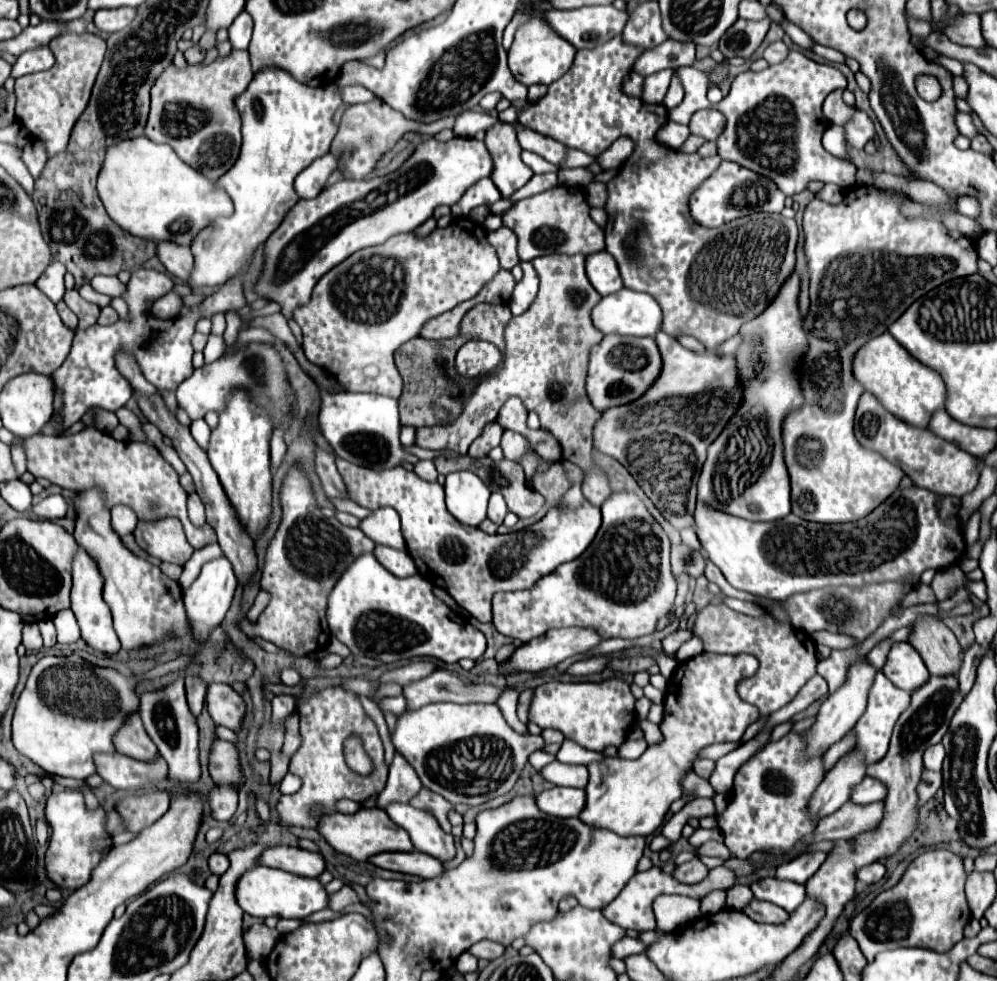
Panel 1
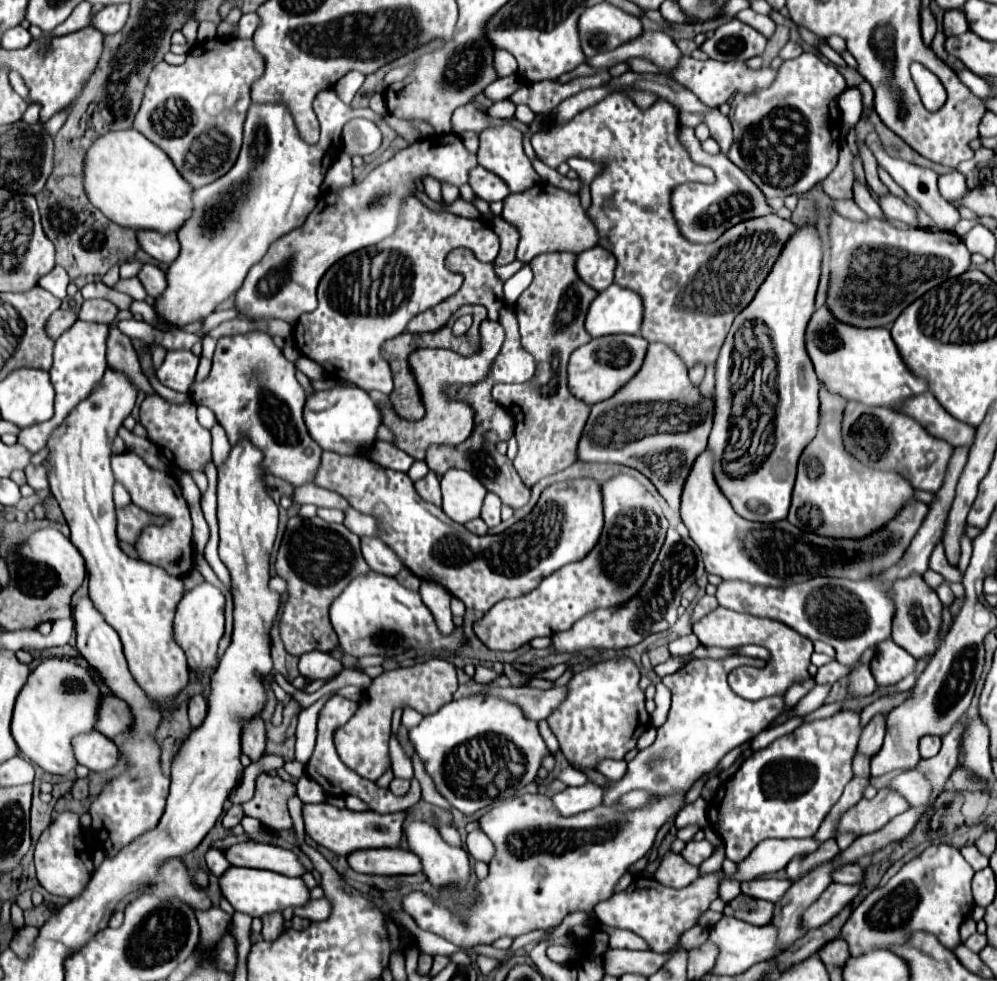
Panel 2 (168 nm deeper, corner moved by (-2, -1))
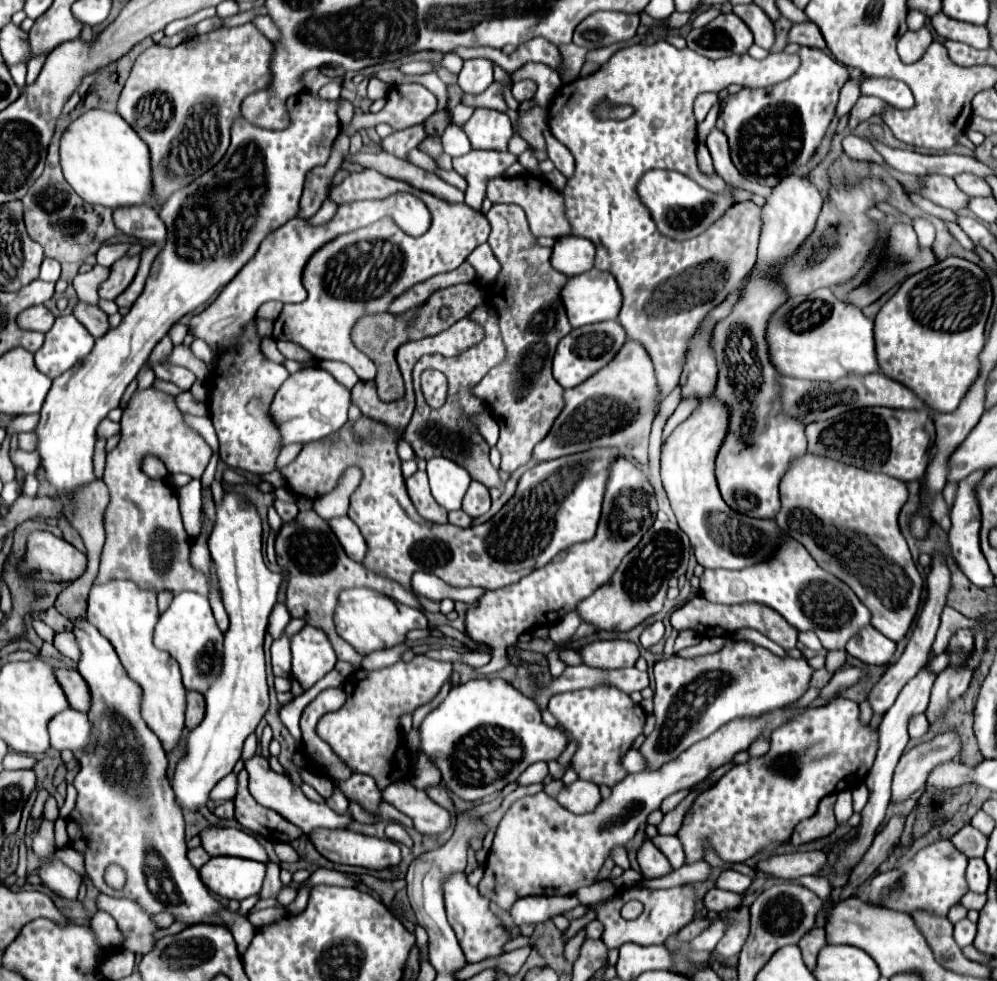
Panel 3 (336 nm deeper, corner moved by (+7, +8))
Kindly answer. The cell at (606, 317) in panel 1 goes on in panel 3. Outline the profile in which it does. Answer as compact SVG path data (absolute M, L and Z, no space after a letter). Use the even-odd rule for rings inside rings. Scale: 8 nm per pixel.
M590 269L588 273L582 273L580 277L570 277L564 283L564 289L560 289L560 297L564 301L564 309L568 313L568 321L572 327L616 319L622 307L622 293L616 279L610 273L600 269Z

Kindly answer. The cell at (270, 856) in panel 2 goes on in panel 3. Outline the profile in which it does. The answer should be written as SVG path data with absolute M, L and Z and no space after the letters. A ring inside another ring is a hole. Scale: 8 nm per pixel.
M206 827L204 831L200 831L200 841L208 855L232 855L268 863L268 855L260 841L250 833L244 833L242 829Z

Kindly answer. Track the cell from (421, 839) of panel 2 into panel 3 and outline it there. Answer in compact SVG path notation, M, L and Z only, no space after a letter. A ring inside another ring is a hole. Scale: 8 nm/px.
M464 873L452 875L446 885L446 913L448 913L448 923L454 929L460 947L464 951L464 957L468 963L478 963L488 957L498 957L504 953L504 945L512 939L510 931L502 925L502 921L490 911L490 901L480 895L480 891L472 885L468 885Z

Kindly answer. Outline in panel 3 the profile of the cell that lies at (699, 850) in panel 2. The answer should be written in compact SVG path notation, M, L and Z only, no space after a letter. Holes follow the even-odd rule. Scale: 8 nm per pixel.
M656 835L652 837L652 843L664 853L664 857L670 861L672 869L680 869L684 865L684 851L674 835Z

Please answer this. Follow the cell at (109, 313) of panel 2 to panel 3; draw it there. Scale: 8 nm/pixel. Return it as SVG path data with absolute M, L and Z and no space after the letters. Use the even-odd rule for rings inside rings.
M94 265L92 271L84 273L84 275L76 275L74 279L74 289L78 293L78 299L84 301L84 303L90 303L90 305L96 305L98 303L98 285L108 277L108 269L100 267L100 265Z

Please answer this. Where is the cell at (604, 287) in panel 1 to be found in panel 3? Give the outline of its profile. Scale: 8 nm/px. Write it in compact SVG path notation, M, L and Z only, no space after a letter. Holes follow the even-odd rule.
M566 235L554 243L550 263L556 271L564 273L566 277L574 277L574 275L580 275L580 273L592 269L594 253L596 253L596 249L590 239Z

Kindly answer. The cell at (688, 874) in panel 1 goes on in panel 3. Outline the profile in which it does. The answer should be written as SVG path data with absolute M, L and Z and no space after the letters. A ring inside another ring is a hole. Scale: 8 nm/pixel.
M646 839L642 843L642 847L638 849L638 865L642 869L644 879L654 879L654 877L662 877L668 875L672 871L668 859L652 845L650 839Z

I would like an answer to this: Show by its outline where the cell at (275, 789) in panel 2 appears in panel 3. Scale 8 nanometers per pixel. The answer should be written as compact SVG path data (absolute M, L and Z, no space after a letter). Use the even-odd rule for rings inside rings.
M242 769L238 773L238 793L234 799L236 805L236 821L262 835L270 843L290 843L302 835L302 831L286 821L276 811L270 811L254 801L254 797L248 793L248 773Z

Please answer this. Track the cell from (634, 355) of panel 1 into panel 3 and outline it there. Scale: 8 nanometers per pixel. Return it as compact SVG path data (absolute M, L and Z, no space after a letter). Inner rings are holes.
M604 321L604 323L572 329L564 339L560 339L560 343L556 347L554 365L552 365L554 379L564 389L580 385L590 375L594 375L598 369L608 365L614 359L614 355L620 351L620 347L624 345L624 341L626 341L626 333L618 321Z

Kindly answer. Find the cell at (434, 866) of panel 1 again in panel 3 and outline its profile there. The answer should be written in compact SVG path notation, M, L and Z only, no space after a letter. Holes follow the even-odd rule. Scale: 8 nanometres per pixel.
M316 829L308 835L320 855L332 863L386 869L400 863L400 847L394 841L360 835L348 829Z

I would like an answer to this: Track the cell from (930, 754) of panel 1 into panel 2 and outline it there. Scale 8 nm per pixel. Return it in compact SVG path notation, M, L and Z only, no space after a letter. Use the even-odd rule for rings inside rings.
M923 736L919 742L921 758L933 758L941 750L941 738L939 736Z

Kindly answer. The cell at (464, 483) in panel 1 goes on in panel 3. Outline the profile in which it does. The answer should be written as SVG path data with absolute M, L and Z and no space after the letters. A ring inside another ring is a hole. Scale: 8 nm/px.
M432 457L428 461L428 479L432 497L446 509L454 511L460 509L462 497L470 485L470 475L464 467L448 461L446 457Z

